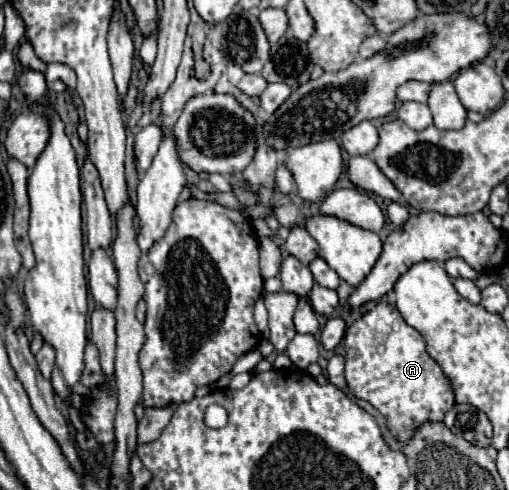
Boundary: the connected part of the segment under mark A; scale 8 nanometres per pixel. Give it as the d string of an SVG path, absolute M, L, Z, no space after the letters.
M380 301L372 311L346 329L346 385L348 389L368 403L372 403L388 421L392 435L406 443L408 435L428 419L442 421L454 401L454 389L442 367L428 355L424 337L412 329L398 309Z

